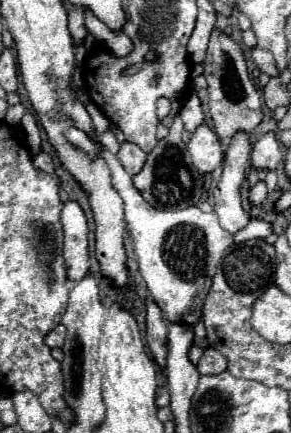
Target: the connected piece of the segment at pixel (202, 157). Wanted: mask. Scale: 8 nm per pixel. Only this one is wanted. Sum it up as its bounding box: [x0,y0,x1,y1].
[187,124,223,172]

